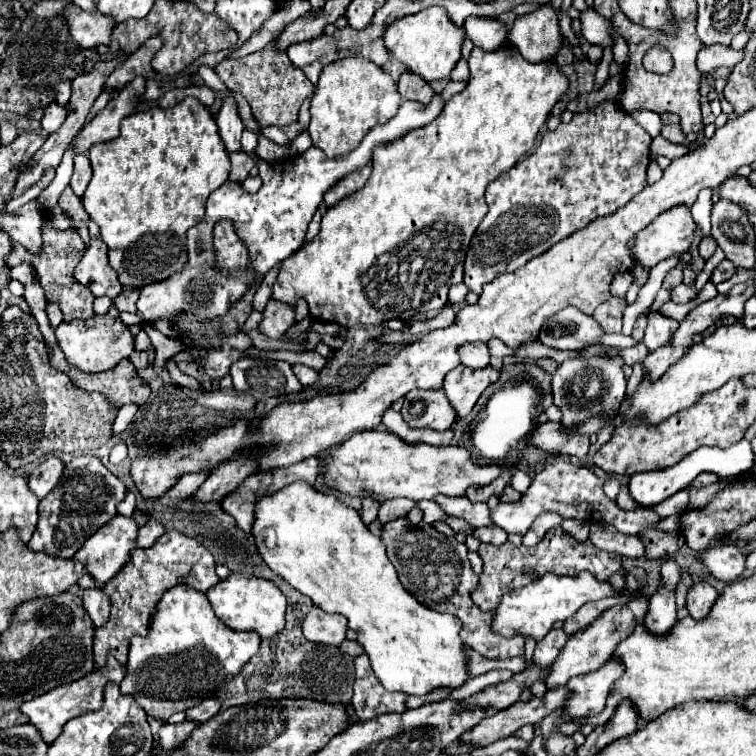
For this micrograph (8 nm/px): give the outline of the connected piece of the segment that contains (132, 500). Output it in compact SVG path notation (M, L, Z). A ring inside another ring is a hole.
M128 492L128 494L126 494L126 498L122 500L122 504L118 506L118 514L124 514L124 516L132 516L134 508L136 508L136 496L134 496L132 492Z

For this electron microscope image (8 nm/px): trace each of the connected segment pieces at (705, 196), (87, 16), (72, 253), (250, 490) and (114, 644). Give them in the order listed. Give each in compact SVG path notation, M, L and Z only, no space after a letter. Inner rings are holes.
M704 189L699 193L696 202L691 206L692 216L701 227L704 237L711 235L711 210L713 206L711 197L712 189Z
M76 4L66 6L66 24L70 26L70 36L84 48L94 48L98 44L110 42L110 32L114 20L100 12L84 12Z
M46 222L44 224L44 234L42 234L42 252L38 256L32 256L32 254L26 252L24 246L18 246L14 242L12 254L8 256L6 264L14 268L20 262L28 262L38 274L38 282L42 284L42 288L46 292L46 300L60 306L66 322L70 322L74 318L92 318L94 316L94 310L92 310L94 296L90 294L90 290L86 290L86 286L78 286L78 282L74 282L74 268L82 260L82 248L86 248L86 246L84 246L80 234L74 228L68 228L68 230L60 232L60 230L52 228L50 222ZM46 248L58 248L58 250L54 250L52 254L50 252L46 254Z
M316 456L306 458L288 468L256 472L256 474L250 474L238 486L238 490L234 490L226 498L222 498L220 506L224 508L224 512L228 512L236 520L236 524L244 532L250 532L252 522L254 522L254 502L258 500L258 496L274 494L274 492L282 490L284 486L288 486L290 482L298 482L298 480L306 480L306 482L314 484L316 474L318 474L318 458Z
M176 530L164 532L154 546L146 550L138 550L138 548L132 550L130 562L120 570L120 574L116 574L110 582L102 586L102 592L110 598L112 612L110 612L110 620L102 628L98 628L94 634L96 660L102 654L112 652L118 658L118 662L126 664L130 638L134 634L142 634L142 636L146 634L158 600L172 586L185 584L194 590L208 592L208 588L216 586L218 582L220 578L216 576L214 556L200 542L196 542L194 538L188 538L182 532L176 532Z

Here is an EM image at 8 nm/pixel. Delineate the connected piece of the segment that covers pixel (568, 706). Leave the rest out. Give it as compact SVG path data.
M614 656L604 666L590 674L574 676L566 684L572 698L564 704L568 716L590 716L600 714L606 706L610 686L624 674L622 662Z

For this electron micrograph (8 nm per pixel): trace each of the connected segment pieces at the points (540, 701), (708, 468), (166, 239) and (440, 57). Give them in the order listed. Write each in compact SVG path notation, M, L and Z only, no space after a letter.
M560 686L554 690L546 690L546 694L542 698L532 696L528 702L518 700L512 706L508 706L506 710L490 712L478 726L468 730L462 736L462 740L476 744L478 748L488 746L500 738L512 736L518 728L522 728L526 724L542 722L548 714L560 710L562 702L566 702L566 698L570 698L570 692L566 690L566 686Z
M740 440L738 444L722 450L722 448L698 448L694 452L690 452L688 456L682 458L682 462L666 468L666 470L654 470L654 472L640 472L640 474L634 474L630 478L630 496L642 504L642 506L654 506L666 498L670 498L672 494L676 494L678 490L686 488L700 472L714 472L718 478L732 478L732 476L738 476L738 474L744 474L748 472L750 468L754 466L754 454L752 454L752 448L750 448L750 442L748 440Z
M186 98L174 108L154 106L124 118L120 136L90 148L94 176L84 192L84 208L100 226L102 240L108 246L110 266L118 272L122 286L142 288L162 282L180 272L188 260L186 232L196 226L206 212L206 198L230 176L230 156L222 146L218 126L210 110L196 98Z
M432 6L418 14L404 16L402 20L392 22L384 32L384 44L390 50L394 58L398 58L402 64L406 64L408 70L422 76L426 82L448 78L458 60L462 58L462 42L466 38L466 32L462 26L454 26L450 22L450 16L446 10Z

